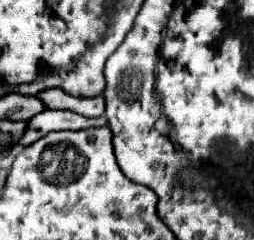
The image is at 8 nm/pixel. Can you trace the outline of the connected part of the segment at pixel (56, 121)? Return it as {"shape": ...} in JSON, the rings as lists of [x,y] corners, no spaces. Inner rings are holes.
{"shape":[[[43,111],[37,117],[29,119],[25,137],[21,137],[19,145],[31,145],[51,131],[63,131],[63,129],[81,131],[81,129],[103,127],[103,125],[107,125],[105,117],[89,119],[89,117],[81,117],[79,113],[73,113],[73,111]]]}

